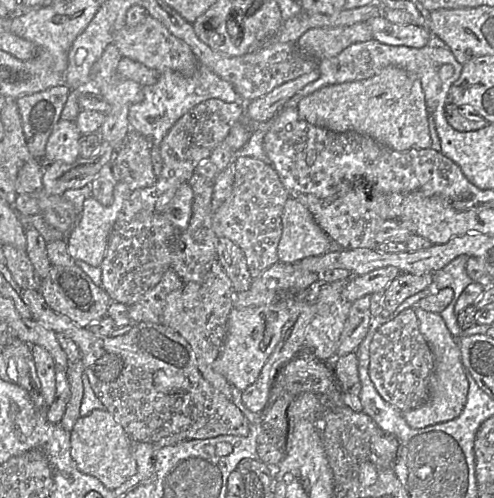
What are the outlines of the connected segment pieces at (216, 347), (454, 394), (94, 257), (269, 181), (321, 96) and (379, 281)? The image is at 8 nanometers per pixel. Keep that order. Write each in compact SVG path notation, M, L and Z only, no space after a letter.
M217 258L211 263L209 271L205 275L203 281L185 282L178 290L175 290L167 295L160 323L141 322L134 326L128 333L122 336L112 337L96 335L88 329L88 326L81 327L75 324L67 316L52 310L39 291L22 288L22 299L29 307L32 319L48 330L68 335L76 342L82 353L85 367L84 375L87 375L95 395L102 402L105 408L121 424L125 431L133 438L133 440L139 442L156 442L163 437L178 433L185 434L186 439L207 439L221 435L247 436L249 434L250 422L245 417L243 412L231 401L231 384L223 375L213 370L213 363L217 359L225 341L228 318L230 312L234 308L233 298L234 289L232 282L224 271L221 263L219 262L219 259Z
M415 307L419 330L434 357L430 396L427 402L410 411L402 412L407 424L413 429L426 428L456 419L463 411L469 390L468 372L462 364L456 338L448 330L440 313L427 312Z
M119 181L114 189L113 202L109 206L99 203L94 197L84 201L83 210L77 224L67 235L66 241L68 253L75 259L86 262L91 266L100 267L107 248L111 230L133 191L124 181Z
M252 157L236 159L232 191L214 212L212 225L218 237L226 237L241 248L253 278L257 278L279 262L278 244L282 235L282 213L290 197L272 164Z
M388 66L371 78L328 85L304 97L297 105L299 115L308 123L343 133L354 131L368 135L377 142L399 152L431 148L430 116L420 81L408 71Z
M394 266L375 269L366 274L354 275L342 292L342 297L351 304L365 295L385 290L402 271Z

